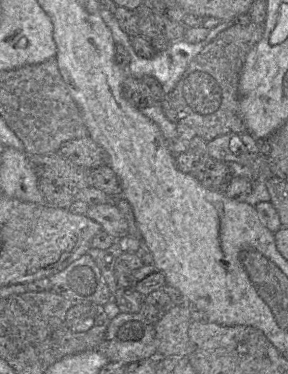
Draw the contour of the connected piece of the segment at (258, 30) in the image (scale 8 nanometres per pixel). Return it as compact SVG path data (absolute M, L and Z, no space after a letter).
M254 22L245 26L233 23L219 33L189 63L174 90L164 95L160 105L165 116L175 124L185 124L191 127L196 135L207 142L225 134L246 132L247 127L239 108L239 79L247 54L262 39L263 34L264 24Z

